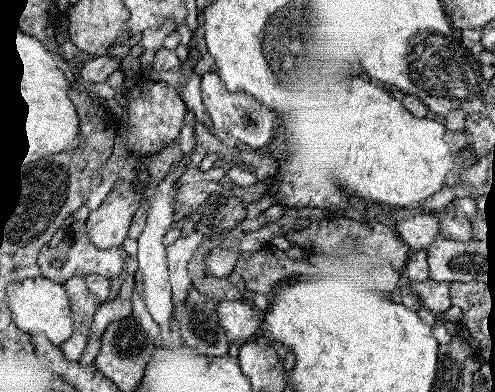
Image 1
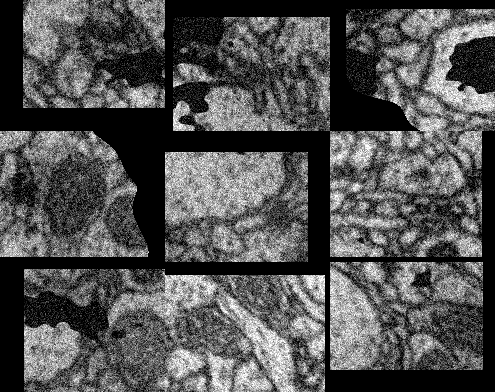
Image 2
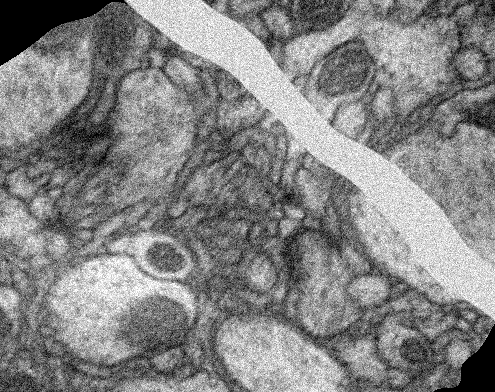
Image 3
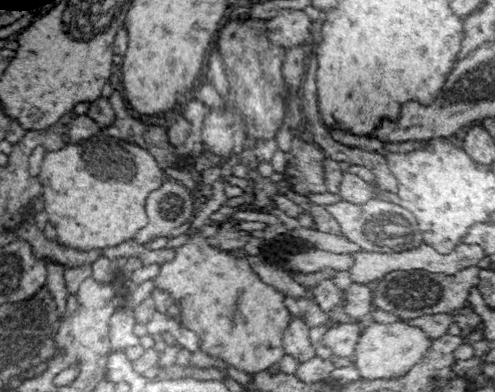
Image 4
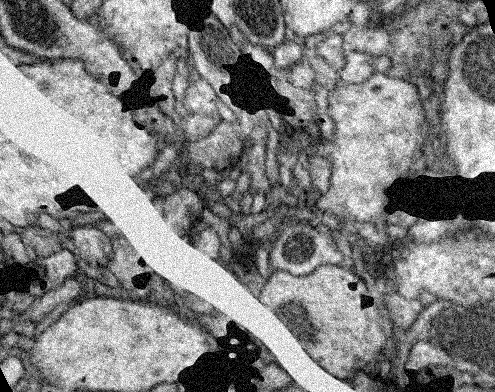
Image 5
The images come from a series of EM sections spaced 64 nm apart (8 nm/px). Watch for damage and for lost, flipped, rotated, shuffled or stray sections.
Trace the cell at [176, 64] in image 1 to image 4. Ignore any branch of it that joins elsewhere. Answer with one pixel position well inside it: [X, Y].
[144, 313]

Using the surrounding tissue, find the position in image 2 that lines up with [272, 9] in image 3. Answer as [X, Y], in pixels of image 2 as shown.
[310, 321]

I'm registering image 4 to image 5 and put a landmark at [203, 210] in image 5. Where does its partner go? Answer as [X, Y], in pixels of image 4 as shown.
[252, 138]

